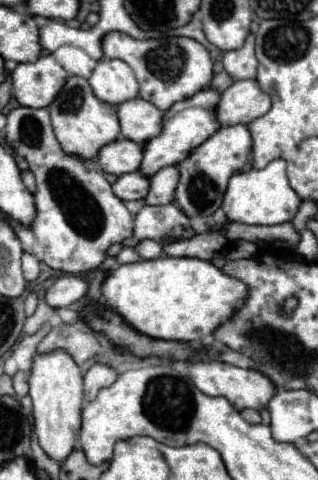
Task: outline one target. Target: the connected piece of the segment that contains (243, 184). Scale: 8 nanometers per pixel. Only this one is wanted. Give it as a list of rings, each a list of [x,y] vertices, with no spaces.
[[[279,158],[263,170],[251,168],[249,172],[233,174],[231,180],[229,180],[221,208],[227,216],[227,220],[231,220],[231,222],[273,226],[273,224],[289,222],[295,216],[299,204],[301,204],[301,200],[295,194],[295,190],[291,190],[287,174],[285,174],[285,162]]]

